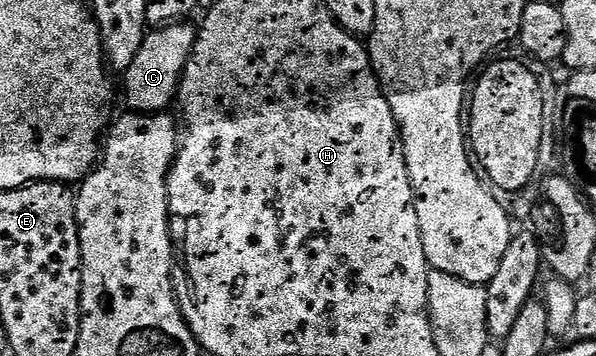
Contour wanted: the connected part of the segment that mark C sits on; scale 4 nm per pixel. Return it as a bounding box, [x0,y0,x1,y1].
[121,21,196,114]

